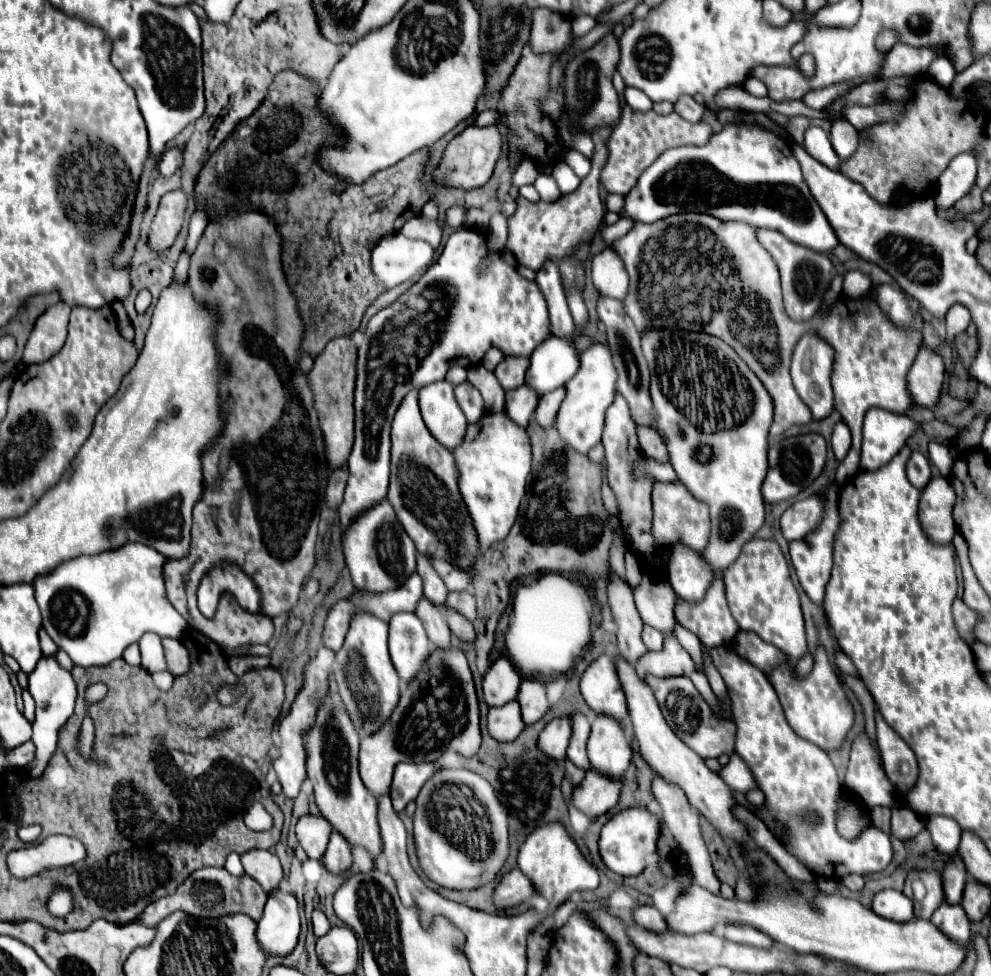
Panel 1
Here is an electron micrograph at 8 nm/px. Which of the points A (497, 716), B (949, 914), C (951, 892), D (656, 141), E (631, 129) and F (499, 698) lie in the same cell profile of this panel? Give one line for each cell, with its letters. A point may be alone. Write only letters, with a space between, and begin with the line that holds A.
A
B
C
D E
F

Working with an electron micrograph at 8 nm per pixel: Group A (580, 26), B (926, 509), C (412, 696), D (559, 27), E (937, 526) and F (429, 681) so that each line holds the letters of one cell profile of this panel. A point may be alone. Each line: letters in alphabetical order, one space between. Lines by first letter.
A
B E
C F
D

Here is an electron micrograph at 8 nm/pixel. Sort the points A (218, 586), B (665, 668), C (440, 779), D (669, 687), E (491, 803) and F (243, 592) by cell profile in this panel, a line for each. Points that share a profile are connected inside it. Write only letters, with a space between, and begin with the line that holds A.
A F
B
C E
D

